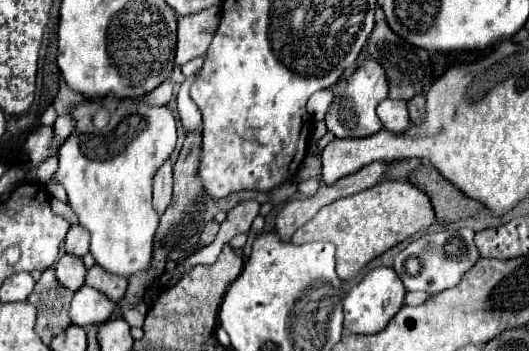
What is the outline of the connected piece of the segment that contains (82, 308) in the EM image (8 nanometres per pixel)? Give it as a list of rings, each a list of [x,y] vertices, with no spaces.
[[[84,285],[74,293],[74,299],[70,303],[70,321],[72,325],[84,327],[84,329],[96,327],[110,317],[114,307],[116,305],[100,291]]]

